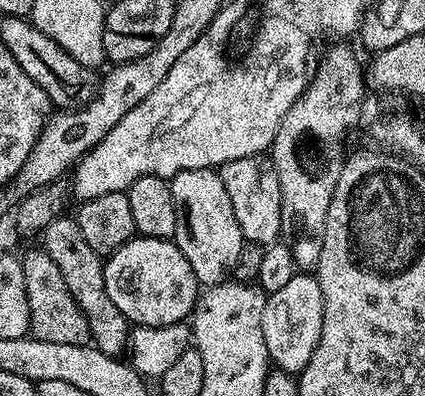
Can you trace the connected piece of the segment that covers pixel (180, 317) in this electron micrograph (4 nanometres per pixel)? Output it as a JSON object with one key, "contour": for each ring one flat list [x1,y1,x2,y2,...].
{"contour":[[130,239,121,249,106,256,103,276,109,301,121,309,131,325,160,327,184,322,201,296,201,284,189,261,185,261,181,249,170,239]]}

